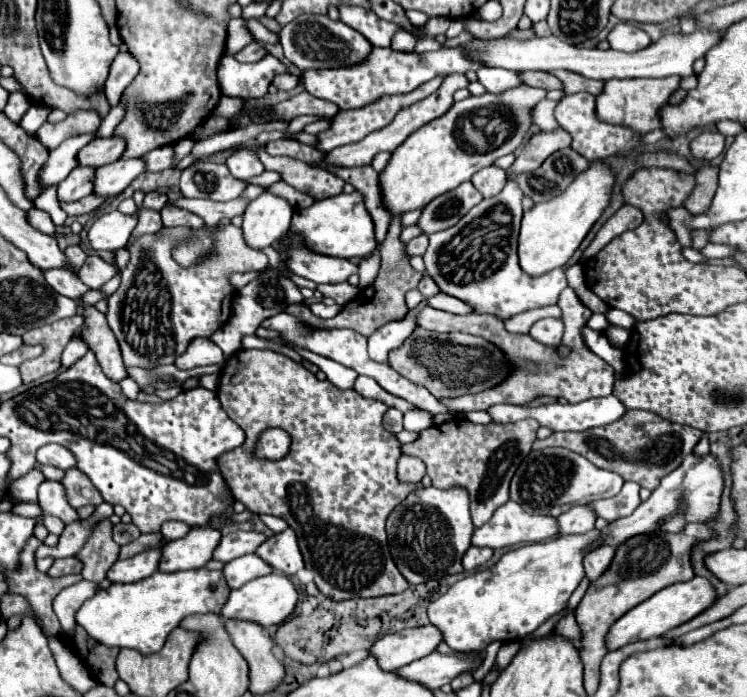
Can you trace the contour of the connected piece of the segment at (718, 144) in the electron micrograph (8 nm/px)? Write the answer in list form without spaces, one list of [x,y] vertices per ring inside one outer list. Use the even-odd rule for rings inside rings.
[[[705,130],[701,132],[693,142],[691,142],[691,152],[697,160],[711,162],[717,158],[725,148],[725,136],[719,134],[717,130]]]

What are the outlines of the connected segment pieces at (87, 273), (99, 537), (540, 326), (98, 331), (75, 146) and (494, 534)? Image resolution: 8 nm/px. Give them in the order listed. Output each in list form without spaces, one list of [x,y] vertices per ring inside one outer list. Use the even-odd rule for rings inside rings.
[[[87,256],[85,264],[81,266],[81,272],[79,272],[79,278],[89,284],[89,288],[101,288],[105,282],[109,282],[113,276],[117,274],[117,268],[115,264],[109,264],[105,262],[103,258],[99,256]]]
[[[107,518],[97,522],[83,548],[75,554],[75,558],[83,562],[83,570],[81,570],[83,580],[91,580],[99,584],[105,578],[111,564],[117,560],[119,546],[111,538],[111,528],[113,524]]]
[[[545,318],[539,320],[537,324],[533,324],[529,336],[533,336],[533,340],[557,348],[561,344],[561,336],[563,336],[563,322],[561,320],[553,320],[553,318]]]
[[[79,302],[79,314],[85,316],[81,336],[85,338],[89,348],[97,354],[97,360],[99,360],[105,376],[113,382],[121,382],[123,378],[127,378],[127,370],[125,370],[123,358],[121,358],[119,344],[107,326],[105,314],[101,314],[93,306],[83,308],[81,302]]]
[[[95,132],[91,134],[79,134],[79,136],[71,136],[65,142],[61,142],[57,148],[53,148],[49,152],[49,160],[45,162],[43,170],[41,170],[41,180],[45,186],[51,184],[59,184],[61,180],[65,180],[65,176],[77,168],[77,152],[89,144],[91,140],[95,140]]]
[[[505,502],[491,520],[473,532],[473,546],[505,548],[525,542],[541,542],[559,534],[557,518],[527,514],[517,502]]]

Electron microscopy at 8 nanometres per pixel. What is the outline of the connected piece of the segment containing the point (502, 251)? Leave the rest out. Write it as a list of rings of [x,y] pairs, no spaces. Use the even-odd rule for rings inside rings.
[[[563,128],[557,132],[535,134],[523,146],[513,166],[507,170],[507,184],[497,196],[479,202],[455,226],[429,236],[429,248],[423,254],[425,272],[435,280],[435,284],[439,286],[443,294],[463,300],[465,304],[471,306],[475,314],[493,314],[503,322],[515,314],[557,304],[561,290],[567,286],[565,270],[557,268],[541,278],[531,278],[531,276],[525,276],[525,272],[521,272],[521,266],[517,264],[517,236],[519,236],[519,224],[523,216],[523,208],[521,208],[523,192],[519,184],[515,182],[515,176],[537,170],[547,156],[567,146],[569,146],[569,134]],[[495,206],[503,206],[505,212],[511,214],[509,234],[491,234],[491,228],[487,228],[491,226],[487,216]]]

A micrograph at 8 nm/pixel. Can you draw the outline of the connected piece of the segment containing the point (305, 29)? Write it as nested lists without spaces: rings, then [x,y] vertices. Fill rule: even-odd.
[[[321,14],[297,16],[297,20],[293,20],[281,28],[279,38],[281,38],[285,58],[291,64],[295,64],[299,70],[353,66],[353,64],[359,64],[361,60],[365,60],[367,52],[371,50],[371,44],[359,32],[353,32],[353,28],[349,28],[341,20],[333,22],[329,16],[321,16]]]

